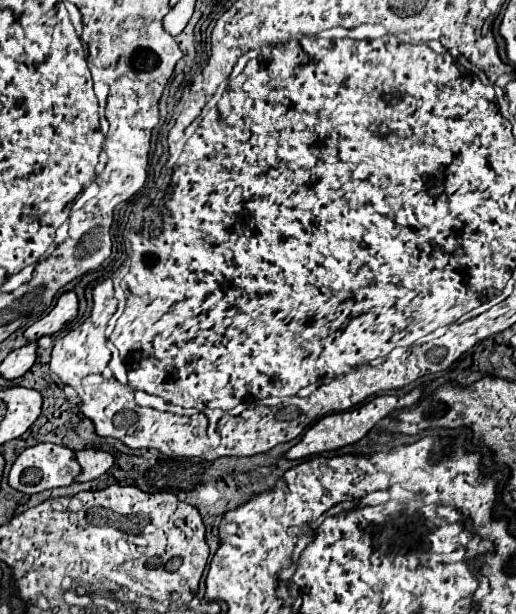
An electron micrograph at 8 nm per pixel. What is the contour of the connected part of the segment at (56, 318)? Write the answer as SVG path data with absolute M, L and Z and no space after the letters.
M65 292L61 294L61 298L57 300L57 304L53 306L53 310L39 318L37 322L33 322L27 330L25 330L25 338L29 342L41 338L41 336L51 336L55 332L59 332L65 324L69 324L71 320L75 320L77 316L77 296L75 292Z

